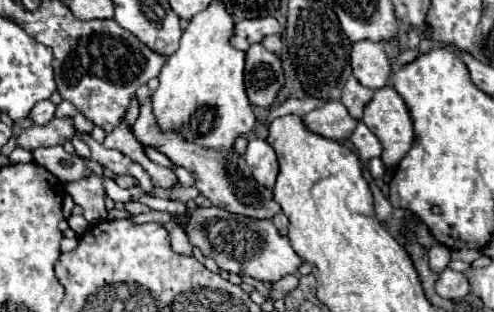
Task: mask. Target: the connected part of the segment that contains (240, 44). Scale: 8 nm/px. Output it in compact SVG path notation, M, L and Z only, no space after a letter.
M261 17L235 23L235 37L233 45L237 49L247 51L253 43L259 43L267 35L281 35L281 25L275 17Z

